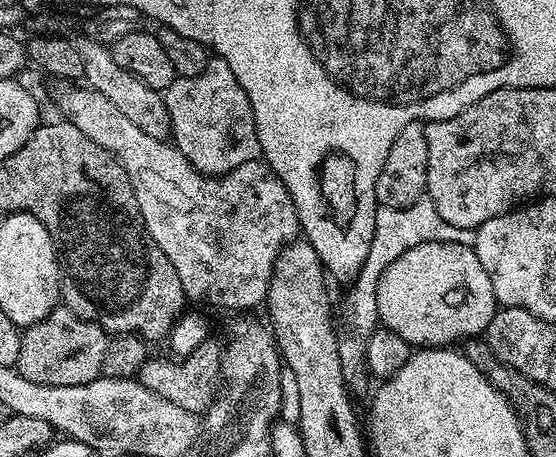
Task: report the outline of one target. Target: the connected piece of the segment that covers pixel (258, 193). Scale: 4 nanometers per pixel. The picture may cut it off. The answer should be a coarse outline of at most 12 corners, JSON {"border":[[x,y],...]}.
{"border":[[94,88],[62,117],[131,178],[186,297],[264,305],[299,236],[264,159],[203,176]]}

